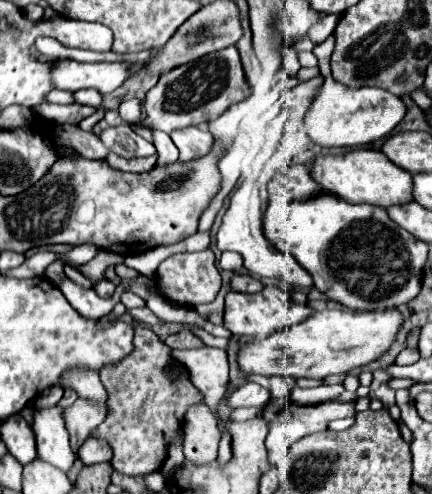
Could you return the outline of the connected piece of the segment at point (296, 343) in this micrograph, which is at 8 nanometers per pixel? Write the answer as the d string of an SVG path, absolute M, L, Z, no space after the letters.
M322 310L292 328L282 328L272 336L246 342L238 350L238 366L244 374L260 376L326 378L330 374L348 374L382 356L396 340L400 328L402 314L398 310Z

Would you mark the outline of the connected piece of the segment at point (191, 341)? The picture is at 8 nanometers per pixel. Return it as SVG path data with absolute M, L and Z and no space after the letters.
M182 330L178 334L170 334L166 338L166 346L170 346L170 348L182 348L182 350L186 350L186 348L200 348L202 340L196 338L192 332Z

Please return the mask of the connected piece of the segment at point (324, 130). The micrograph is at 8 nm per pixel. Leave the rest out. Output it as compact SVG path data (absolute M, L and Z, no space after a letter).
M326 78L310 110L304 116L308 136L320 146L366 146L376 140L384 140L394 126L404 118L406 106L398 96L392 96L382 88L350 88L334 78Z

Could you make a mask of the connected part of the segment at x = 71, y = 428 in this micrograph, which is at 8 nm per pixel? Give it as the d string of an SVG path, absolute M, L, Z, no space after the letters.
M76 400L70 408L66 408L64 412L64 420L66 420L66 428L70 432L70 446L74 450L74 454L78 452L80 444L92 434L92 430L104 420L104 412L92 404L88 404L86 400Z

